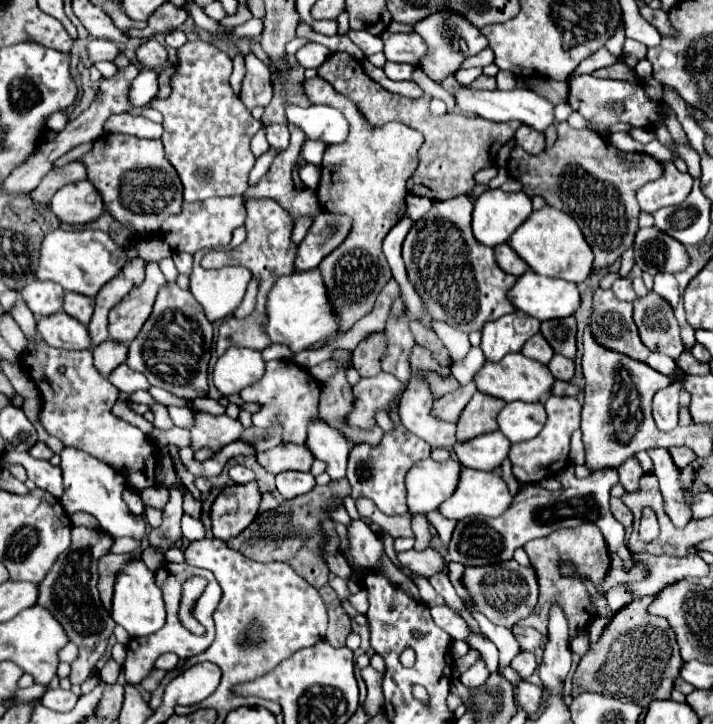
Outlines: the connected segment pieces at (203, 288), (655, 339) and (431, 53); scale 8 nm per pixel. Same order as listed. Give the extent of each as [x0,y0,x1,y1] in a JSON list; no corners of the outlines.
[[190,252,252,322],[634,290,684,360],[416,12,488,82]]

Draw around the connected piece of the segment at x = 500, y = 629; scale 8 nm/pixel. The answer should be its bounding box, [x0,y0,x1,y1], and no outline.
[474,612,518,666]

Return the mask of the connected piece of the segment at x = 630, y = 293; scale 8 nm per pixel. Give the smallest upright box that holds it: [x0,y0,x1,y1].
[612,276,636,302]

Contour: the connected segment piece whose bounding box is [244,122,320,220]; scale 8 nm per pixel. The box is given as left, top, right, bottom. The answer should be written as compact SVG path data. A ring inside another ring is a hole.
M287 122L291 133L290 144L286 152L278 154L268 170L268 174L252 188L246 190L244 198L274 198L280 202L282 208L286 208L294 220L298 220L304 214L318 216L318 196L312 190L296 190L292 182L292 166L300 154L300 149L305 141L304 132L294 124Z

